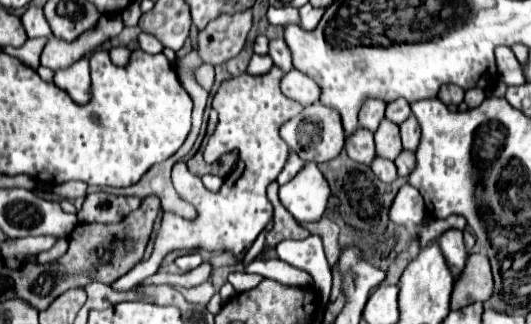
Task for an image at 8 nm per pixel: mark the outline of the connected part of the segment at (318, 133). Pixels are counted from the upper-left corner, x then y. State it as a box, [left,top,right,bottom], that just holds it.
[280,102,344,164]

